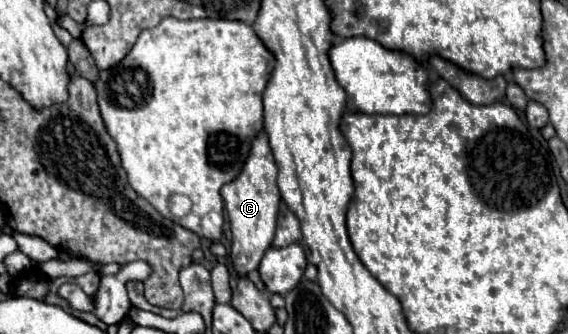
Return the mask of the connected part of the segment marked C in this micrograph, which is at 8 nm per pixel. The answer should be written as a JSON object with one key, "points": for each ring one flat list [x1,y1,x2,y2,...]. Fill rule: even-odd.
{"points":[[263,129,255,135,241,173,235,177,235,181,227,183,221,189,221,197,229,213,230,228,233,233,233,245,230,248,233,267,239,275,247,275,249,271,259,267,267,247,271,247,281,203,281,195,277,189,277,165,267,141,267,133]]}

